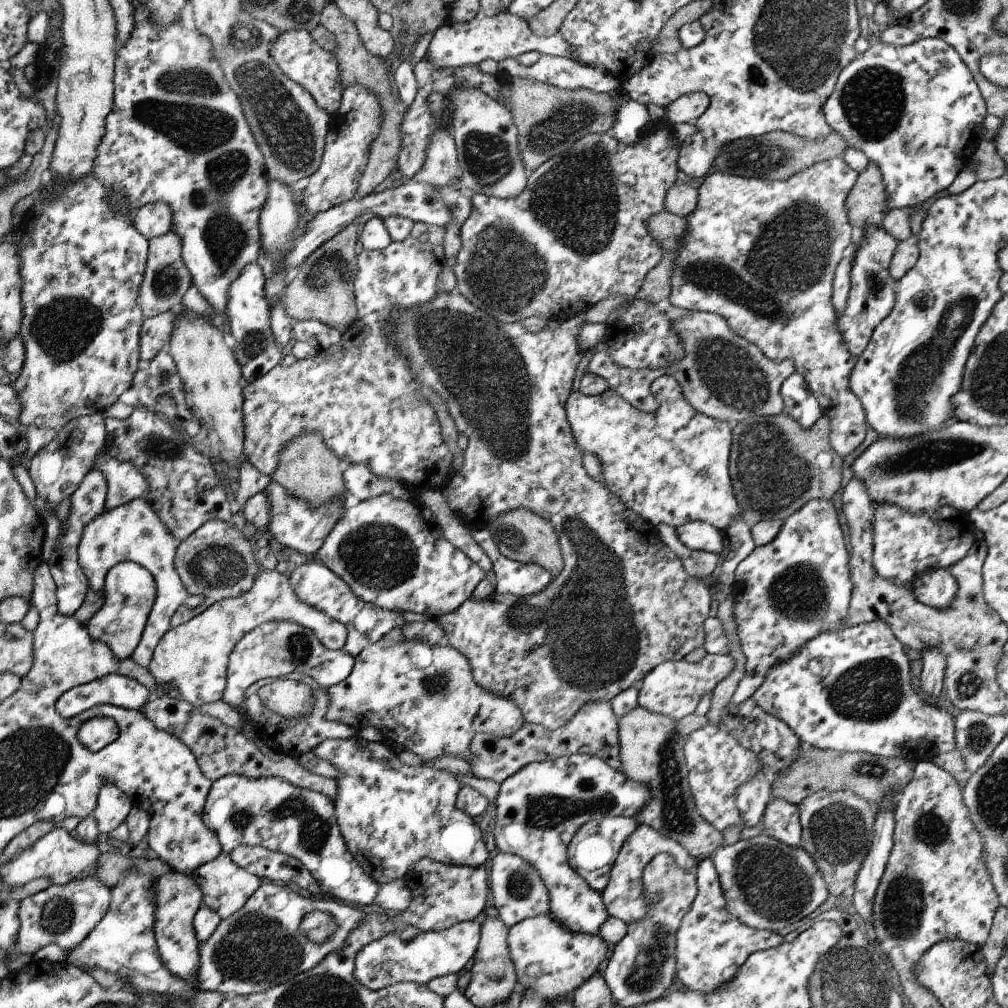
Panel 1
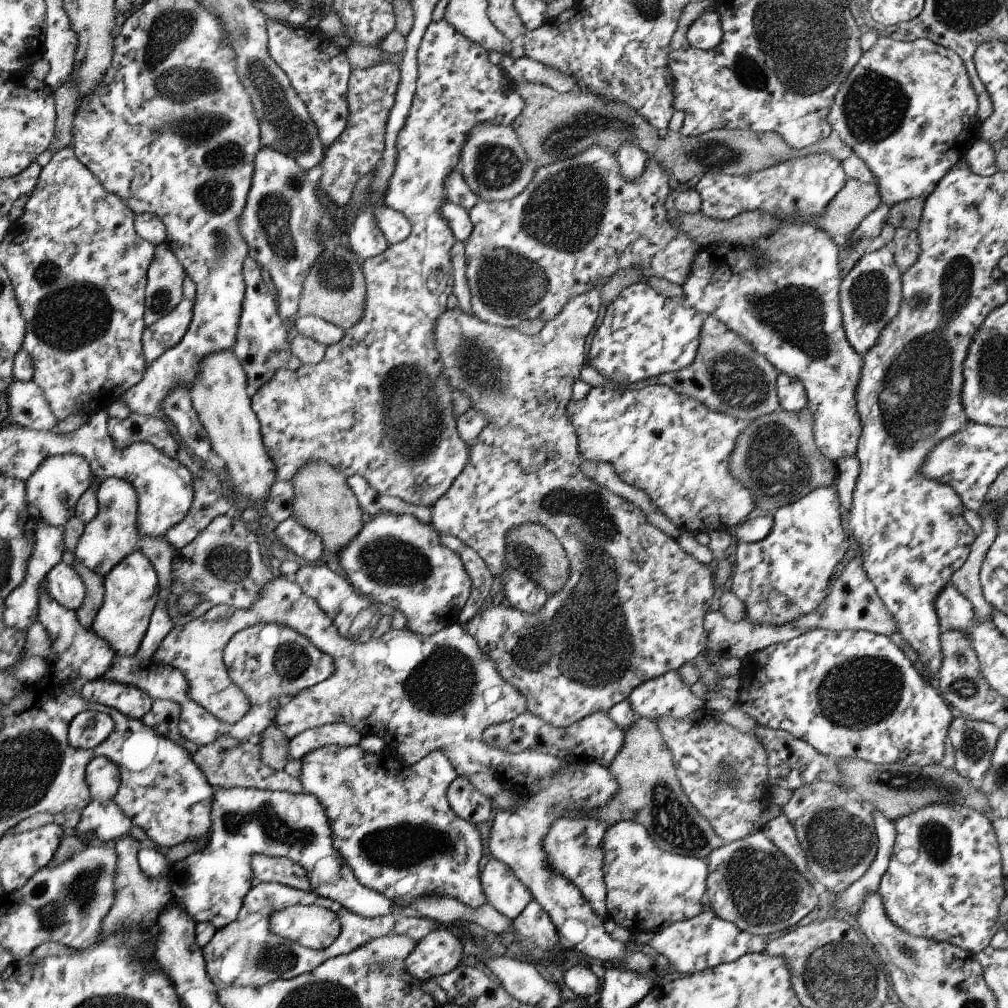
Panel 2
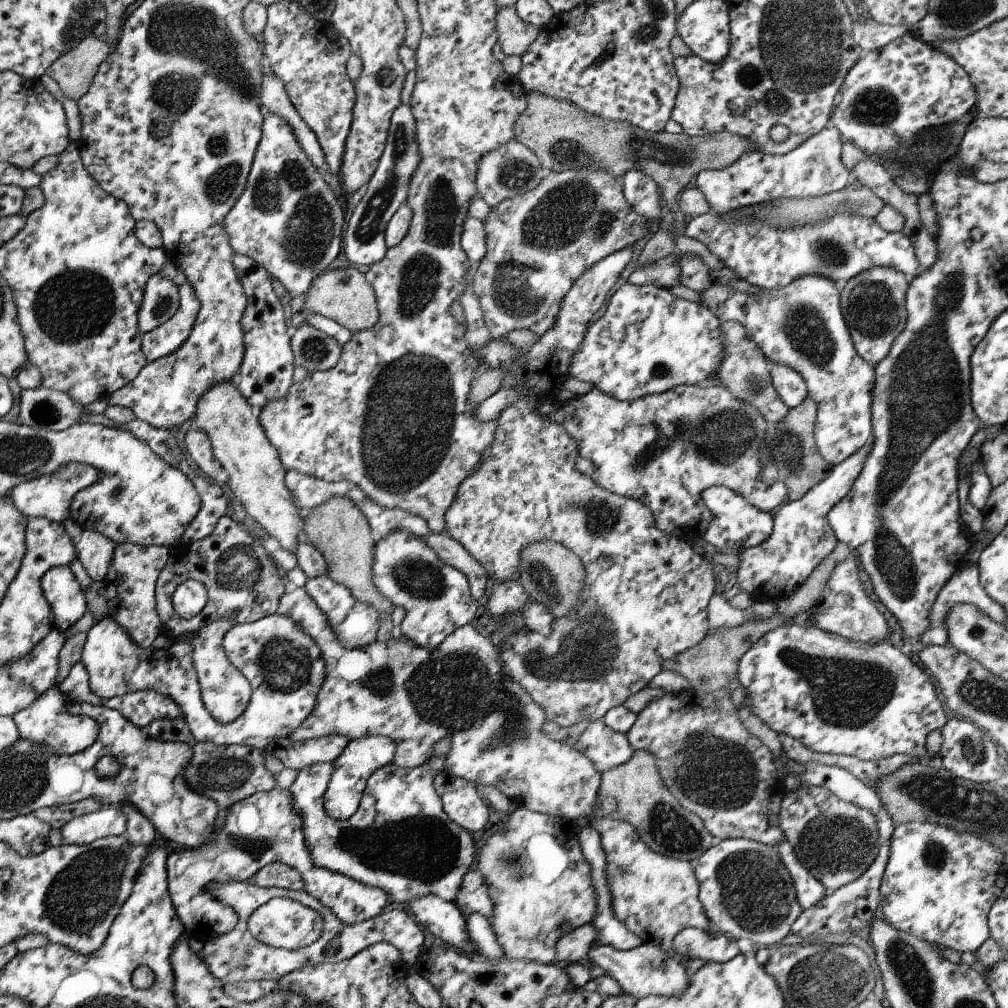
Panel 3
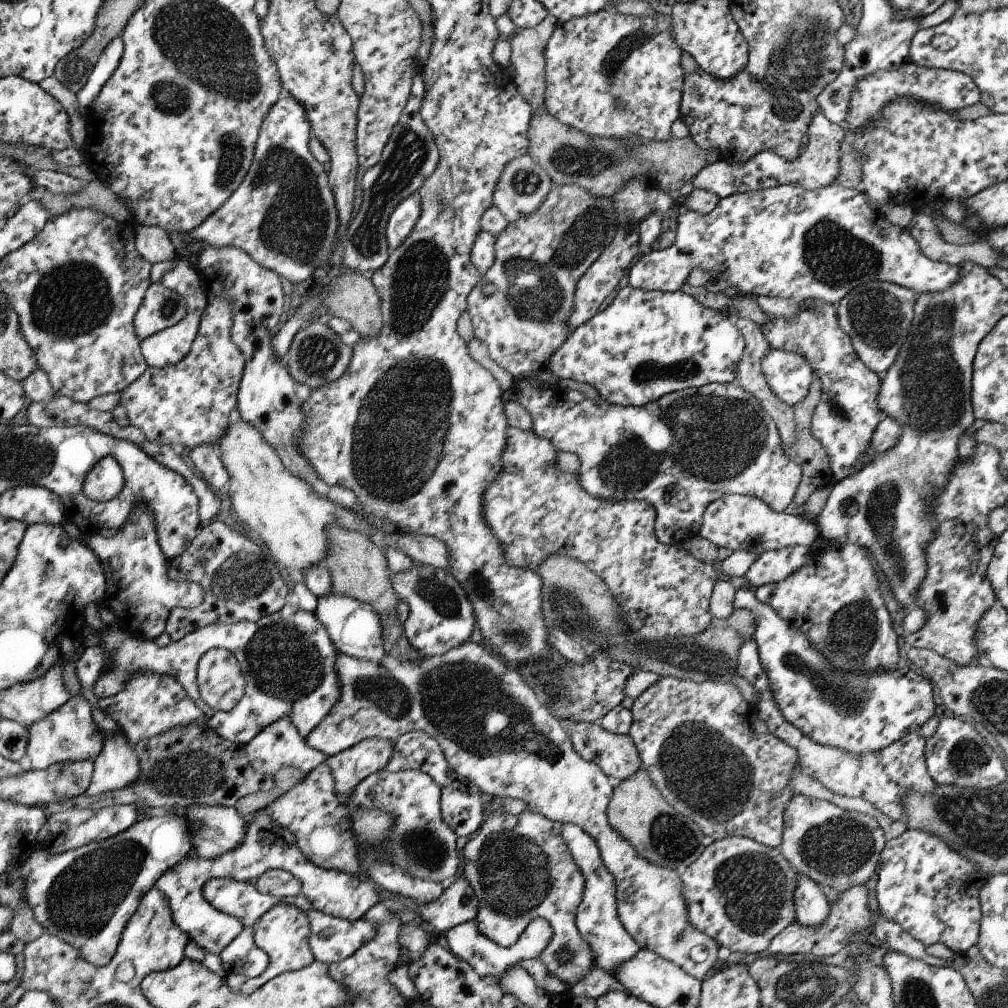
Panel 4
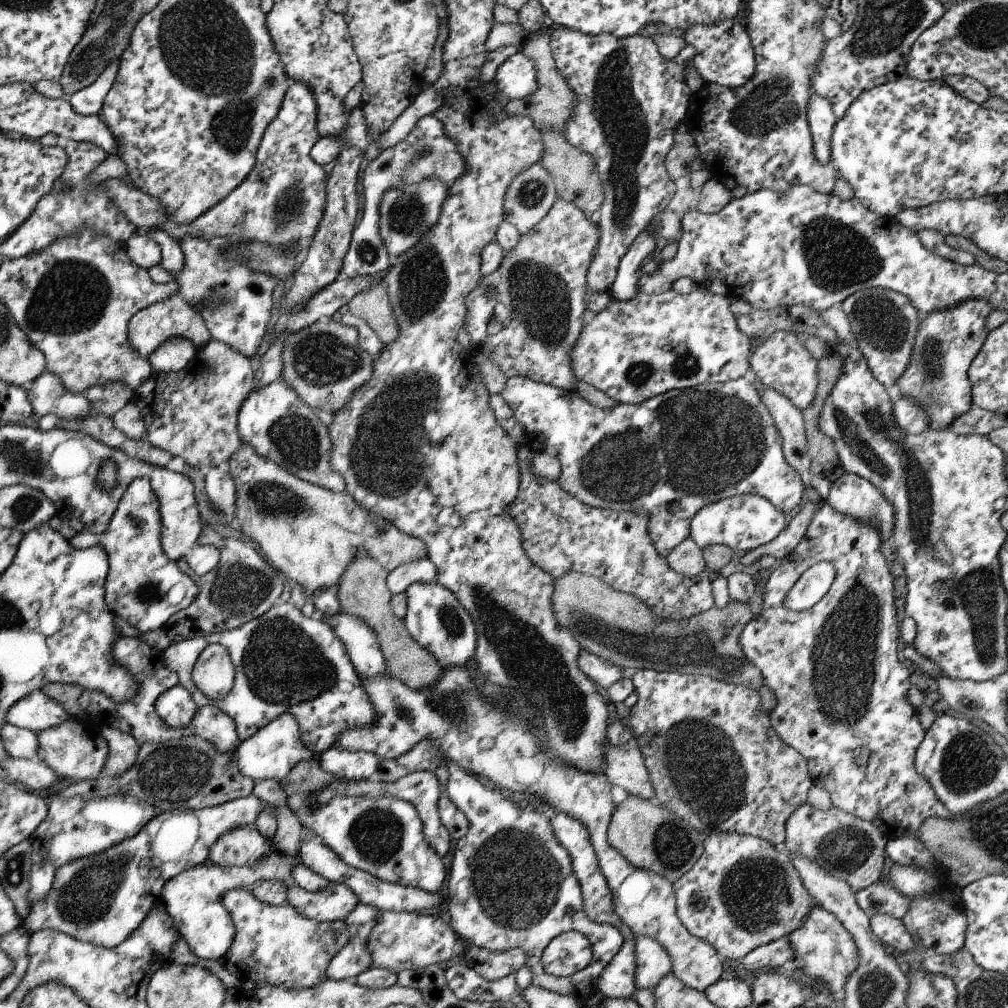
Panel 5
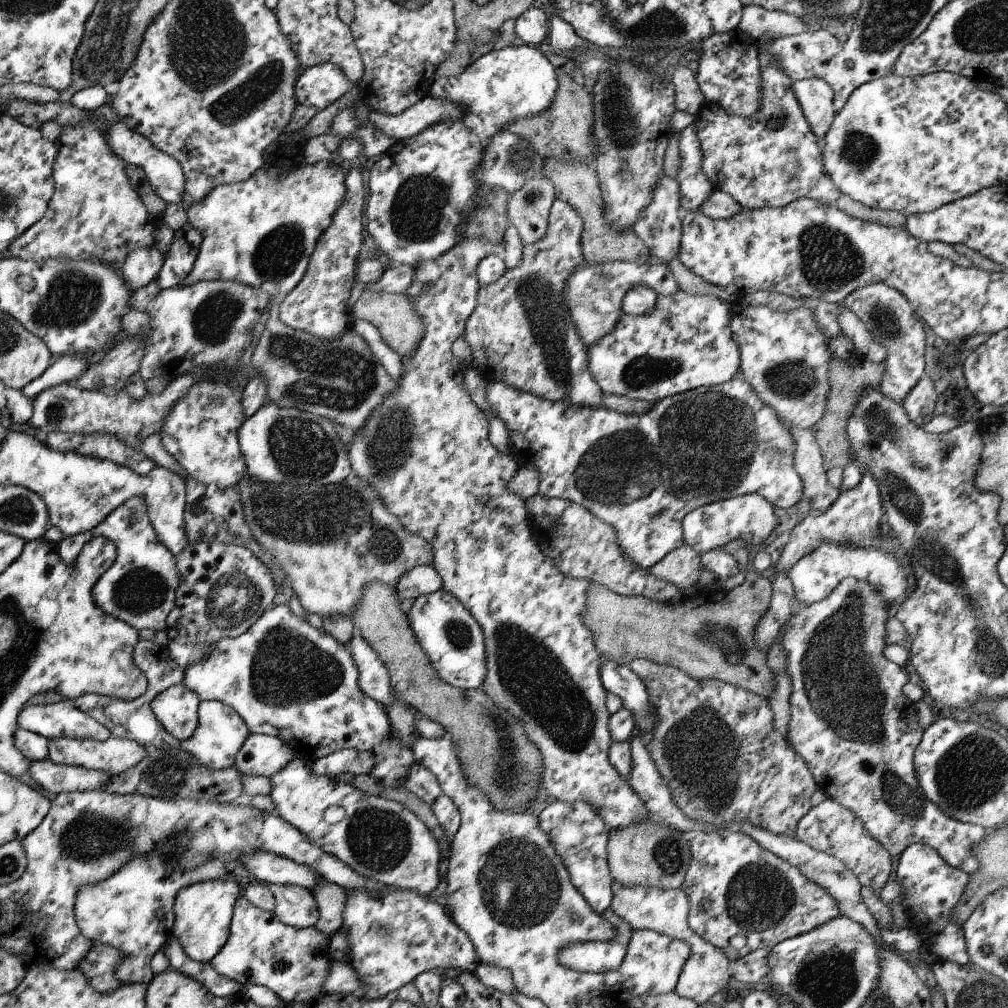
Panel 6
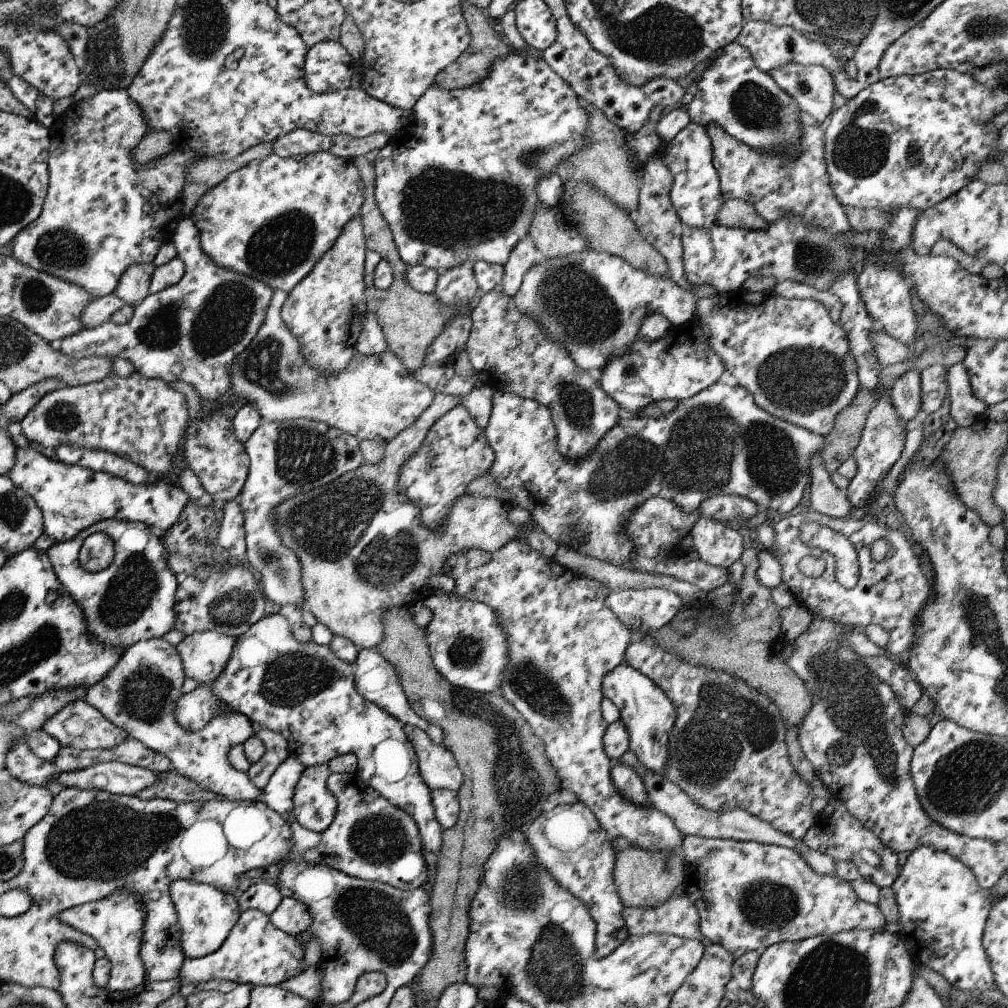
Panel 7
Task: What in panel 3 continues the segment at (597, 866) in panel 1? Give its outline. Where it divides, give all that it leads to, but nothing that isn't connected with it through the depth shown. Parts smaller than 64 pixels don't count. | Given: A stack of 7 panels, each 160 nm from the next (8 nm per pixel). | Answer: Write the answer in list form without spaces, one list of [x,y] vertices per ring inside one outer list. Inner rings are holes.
[[[519,806],[511,816],[497,822],[496,832],[482,848],[478,870],[488,882],[495,901],[495,915],[490,918],[500,946],[508,959],[543,962],[557,959],[555,944],[566,932],[590,922],[597,913],[597,894],[591,864],[583,855],[579,841],[580,828],[574,820],[537,813]]]

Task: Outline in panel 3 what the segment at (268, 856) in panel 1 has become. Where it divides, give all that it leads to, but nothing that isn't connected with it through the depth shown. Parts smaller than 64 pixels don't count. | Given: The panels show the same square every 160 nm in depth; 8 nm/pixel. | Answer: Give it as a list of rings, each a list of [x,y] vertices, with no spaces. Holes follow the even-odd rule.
[[[273,862],[263,866],[256,874],[259,887],[278,887],[291,891],[302,891],[305,884],[300,872],[283,862]]]

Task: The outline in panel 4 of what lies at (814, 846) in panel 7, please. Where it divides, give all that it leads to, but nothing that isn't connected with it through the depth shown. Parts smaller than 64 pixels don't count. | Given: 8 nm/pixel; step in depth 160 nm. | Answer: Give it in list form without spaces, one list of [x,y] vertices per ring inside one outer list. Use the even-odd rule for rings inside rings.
[[[795,794],[788,802],[787,807],[785,808],[785,813],[783,816],[784,819],[784,832],[783,832],[783,841],[782,844],[779,846],[779,851],[782,853],[782,856],[788,862],[794,866],[795,870],[798,873],[802,873],[803,875],[809,876],[810,879],[812,879],[816,884],[822,887],[823,891],[826,893],[828,890],[834,892],[834,893],[841,893],[844,892],[847,888],[861,885],[870,878],[872,878],[872,874],[876,872],[876,866],[881,862],[881,852],[884,848],[884,845],[886,844],[886,840],[884,838],[884,831],[882,830],[882,827],[878,824],[878,821],[872,814],[865,814],[865,813],[859,813],[857,811],[847,811],[846,809],[843,809],[841,807],[838,807],[837,805],[834,805],[832,802],[826,801],[826,800],[818,800],[813,798],[808,798],[807,796],[801,795],[801,794]]]

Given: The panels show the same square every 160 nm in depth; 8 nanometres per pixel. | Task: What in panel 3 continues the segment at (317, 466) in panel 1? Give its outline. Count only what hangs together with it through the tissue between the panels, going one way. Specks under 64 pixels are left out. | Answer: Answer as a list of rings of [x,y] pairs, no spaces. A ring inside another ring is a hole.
[[[334,495],[325,503],[319,504],[314,510],[304,514],[302,537],[314,545],[324,556],[327,562],[327,575],[336,582],[347,585],[352,594],[360,601],[372,605],[378,609],[382,602],[382,620],[378,630],[378,640],[385,641],[394,636],[393,620],[391,614],[395,605],[380,594],[377,586],[372,582],[373,550],[376,544],[375,535],[364,514],[358,505],[350,498],[342,495]]]

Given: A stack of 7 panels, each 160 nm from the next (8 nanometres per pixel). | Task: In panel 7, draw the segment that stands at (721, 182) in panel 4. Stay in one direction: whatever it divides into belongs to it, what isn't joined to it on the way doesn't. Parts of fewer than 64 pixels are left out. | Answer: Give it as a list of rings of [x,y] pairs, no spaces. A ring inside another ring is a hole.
[[[788,63],[770,71],[776,84],[796,102],[798,110],[816,118],[818,126],[833,112],[835,80],[822,65]]]

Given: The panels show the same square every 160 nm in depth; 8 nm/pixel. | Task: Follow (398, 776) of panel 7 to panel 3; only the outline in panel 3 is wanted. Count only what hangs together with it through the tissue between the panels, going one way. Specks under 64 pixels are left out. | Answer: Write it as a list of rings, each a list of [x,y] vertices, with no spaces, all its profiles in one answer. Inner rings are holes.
[[[274,614],[253,623],[236,623],[223,638],[223,647],[228,660],[250,681],[253,690],[246,710],[227,725],[216,722],[203,703],[202,689],[198,685],[198,676],[191,662],[194,649],[189,641],[173,642],[169,649],[144,649],[130,638],[126,629],[108,615],[87,632],[80,662],[88,671],[89,685],[93,693],[104,699],[112,699],[134,691],[156,691],[170,697],[181,708],[182,717],[195,739],[203,743],[246,745],[264,750],[274,739],[283,739],[296,732],[303,720],[316,708],[318,692],[327,678],[326,661],[315,640],[290,617]]]

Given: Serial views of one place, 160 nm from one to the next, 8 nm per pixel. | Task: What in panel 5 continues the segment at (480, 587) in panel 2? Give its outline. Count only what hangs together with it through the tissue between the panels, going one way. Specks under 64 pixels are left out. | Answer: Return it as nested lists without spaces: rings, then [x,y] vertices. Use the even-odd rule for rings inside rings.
[[[246,443],[235,452],[227,467],[237,490],[236,510],[232,523],[243,531],[247,540],[260,548],[261,554],[273,564],[274,568],[280,568],[288,576],[290,583],[302,587],[308,598],[313,598],[318,591],[336,587],[342,582],[342,576],[346,574],[347,568],[360,551],[366,551],[385,566],[388,572],[405,562],[427,558],[428,548],[425,541],[400,532],[400,529],[386,518],[356,503],[355,498],[346,490],[335,493],[320,485],[302,480],[276,461],[260,456],[255,448]]]

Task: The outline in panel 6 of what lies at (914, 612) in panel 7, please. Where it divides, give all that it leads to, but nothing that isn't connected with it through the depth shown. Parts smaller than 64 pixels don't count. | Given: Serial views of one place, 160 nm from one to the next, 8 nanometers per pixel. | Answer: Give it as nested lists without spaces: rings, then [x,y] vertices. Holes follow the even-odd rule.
[[[822,543],[814,551],[802,557],[790,570],[789,577],[793,582],[793,589],[796,602],[800,606],[808,606],[823,601],[842,580],[846,577],[856,577],[870,583],[877,593],[880,593],[886,600],[889,610],[894,605],[894,602],[899,598],[904,598],[904,593],[907,589],[906,571],[890,554],[881,550],[878,545],[869,548],[855,547],[854,545],[840,545],[836,543]]]

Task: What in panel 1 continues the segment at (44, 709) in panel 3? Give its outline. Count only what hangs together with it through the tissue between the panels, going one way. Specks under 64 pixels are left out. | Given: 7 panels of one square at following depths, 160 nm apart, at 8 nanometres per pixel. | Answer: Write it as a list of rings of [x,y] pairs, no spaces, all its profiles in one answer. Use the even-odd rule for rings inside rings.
[[[100,716],[100,718],[92,718],[79,731],[80,744],[98,752],[116,741],[119,736],[119,726],[116,720],[111,717]]]

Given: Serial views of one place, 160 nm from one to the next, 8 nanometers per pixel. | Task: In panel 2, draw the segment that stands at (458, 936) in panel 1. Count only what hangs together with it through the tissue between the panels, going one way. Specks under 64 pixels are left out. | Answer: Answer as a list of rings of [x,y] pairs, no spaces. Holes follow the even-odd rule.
[[[443,927],[408,948],[404,964],[407,972],[422,982],[459,967],[465,958],[463,950],[462,940],[453,934],[452,927]]]

